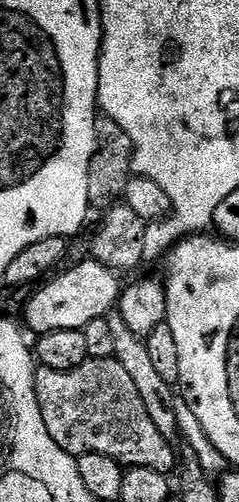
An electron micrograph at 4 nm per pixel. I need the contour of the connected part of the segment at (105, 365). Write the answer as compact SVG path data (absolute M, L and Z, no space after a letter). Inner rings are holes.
M115 357L105 360L88 358L85 364L69 372L57 372L53 368L39 366L35 371L35 392L37 404L41 408L41 420L45 420L45 428L49 428L49 436L53 436L57 448L61 448L65 453L76 456L109 456L124 468L149 468L166 475L176 469L177 454L175 450L171 451L172 443L150 420L136 385Z

